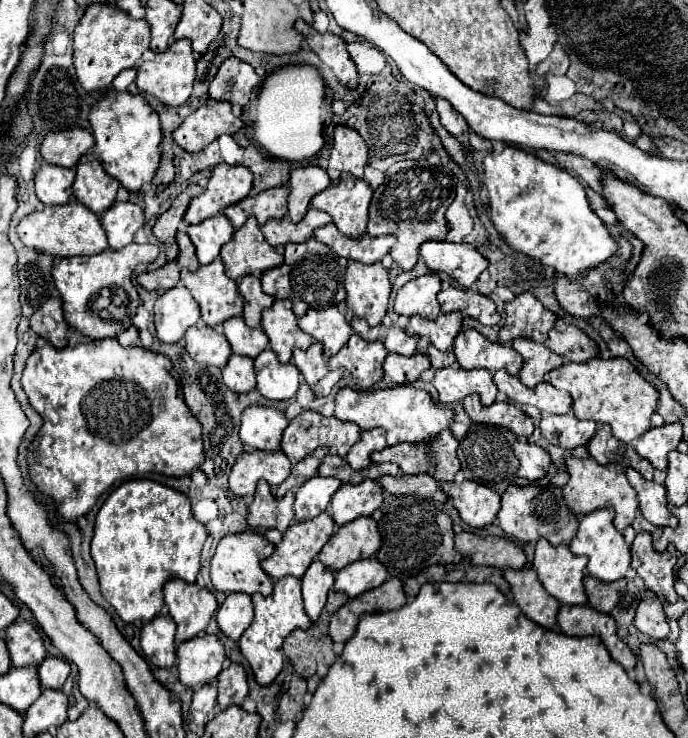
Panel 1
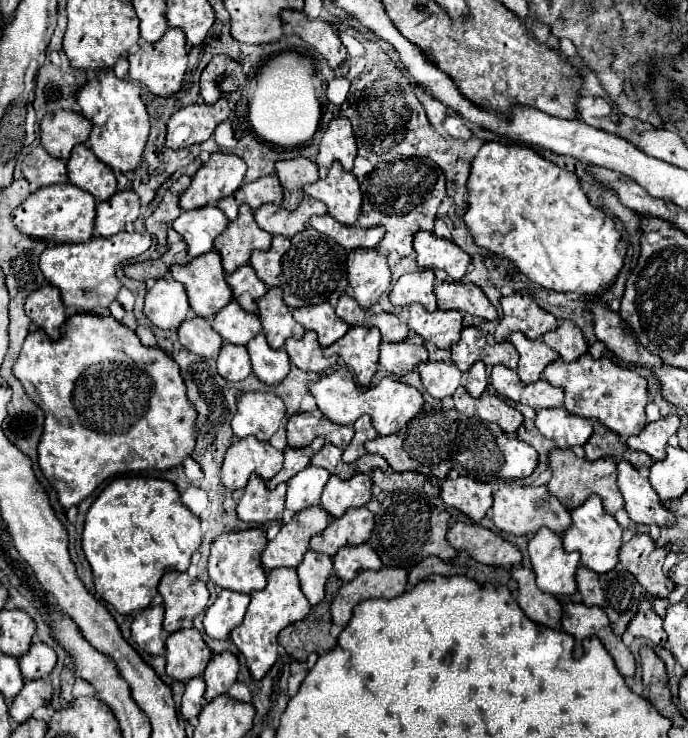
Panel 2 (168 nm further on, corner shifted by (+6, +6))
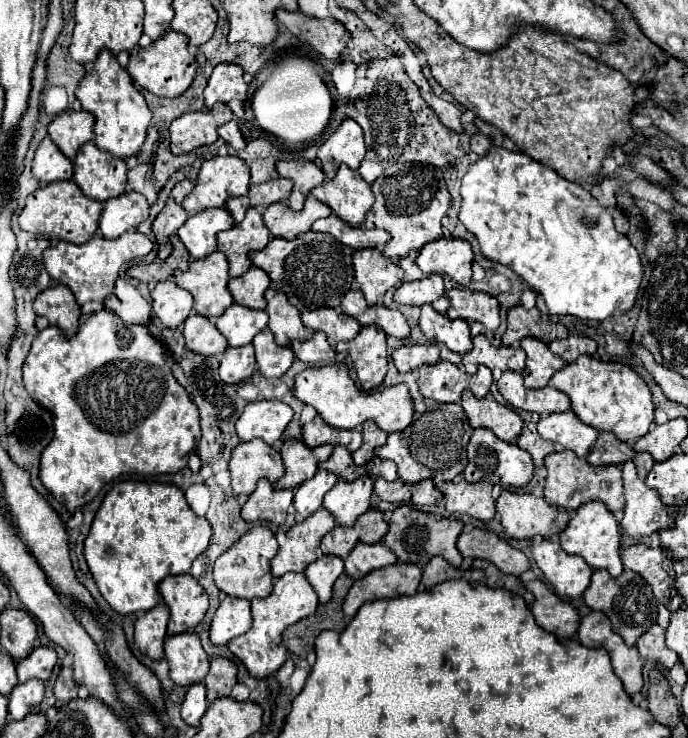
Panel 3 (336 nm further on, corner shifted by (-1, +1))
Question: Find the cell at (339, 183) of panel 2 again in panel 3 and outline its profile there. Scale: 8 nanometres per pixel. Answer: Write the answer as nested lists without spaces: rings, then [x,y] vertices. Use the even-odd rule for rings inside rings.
[[[341,165],[335,179],[311,189],[311,195],[329,205],[337,217],[353,227],[359,227],[365,221],[365,213],[373,205],[371,187],[347,165]]]

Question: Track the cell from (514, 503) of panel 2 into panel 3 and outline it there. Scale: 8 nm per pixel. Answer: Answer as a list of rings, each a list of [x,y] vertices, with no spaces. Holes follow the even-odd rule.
[[[503,489],[497,499],[497,513],[501,515],[501,525],[511,539],[533,539],[559,535],[569,523],[569,515],[561,507],[549,505],[543,497],[533,497],[529,493],[515,493]]]

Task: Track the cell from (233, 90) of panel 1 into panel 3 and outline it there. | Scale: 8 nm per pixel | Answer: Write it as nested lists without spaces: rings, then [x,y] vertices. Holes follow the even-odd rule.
[[[219,63],[205,87],[205,105],[213,107],[213,103],[229,103],[231,99],[245,101],[249,85],[243,79],[243,67],[231,63]]]

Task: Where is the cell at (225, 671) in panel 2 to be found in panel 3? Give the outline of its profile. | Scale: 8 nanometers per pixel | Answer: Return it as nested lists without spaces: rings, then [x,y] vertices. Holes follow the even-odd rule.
[[[211,657],[211,669],[205,677],[209,703],[213,703],[219,697],[229,697],[235,683],[237,683],[237,665],[227,657]]]

